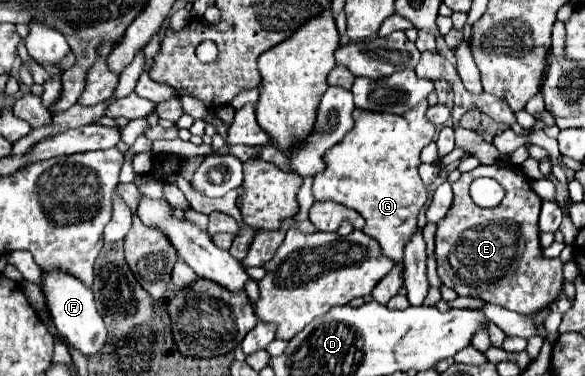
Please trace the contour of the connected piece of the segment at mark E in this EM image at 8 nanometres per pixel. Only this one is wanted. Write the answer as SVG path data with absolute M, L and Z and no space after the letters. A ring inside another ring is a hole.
M508 164L508 166L478 166L470 172L464 172L454 184L454 202L448 210L448 214L438 222L436 230L436 260L438 260L438 276L444 286L452 288L458 296L476 296L490 304L504 306L508 310L532 316L540 312L542 308L556 302L556 298L562 292L562 262L558 258L548 260L542 258L542 248L538 240L538 212L542 198L532 190L532 180L526 178L524 170L520 166ZM490 176L498 180L498 184L506 190L504 200L496 208L480 208L472 202L468 188L474 178Z

